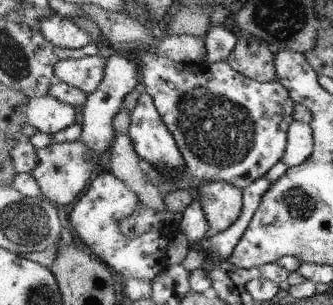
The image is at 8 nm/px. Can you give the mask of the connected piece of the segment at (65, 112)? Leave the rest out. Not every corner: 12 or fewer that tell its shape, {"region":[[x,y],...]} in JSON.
{"region":[[51,94],[26,104],[28,123],[56,135],[76,123],[76,106]]}

